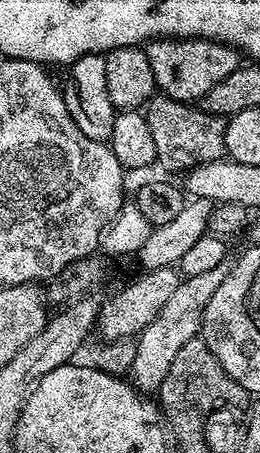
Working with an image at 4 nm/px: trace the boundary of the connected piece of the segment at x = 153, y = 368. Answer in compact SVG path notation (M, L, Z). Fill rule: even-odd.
M222 264L213 267L213 271L205 271L205 275L193 275L180 280L177 291L173 291L169 303L161 307L161 315L157 315L157 319L153 319L153 323L149 323L149 327L145 327L135 341L137 355L133 358L129 377L136 390L158 391L161 383L165 383L165 375L169 375L169 367L173 367L173 359L177 359L177 351L181 351L181 347L189 343L189 339L200 336L205 307L213 291L221 287L227 271L228 266Z

